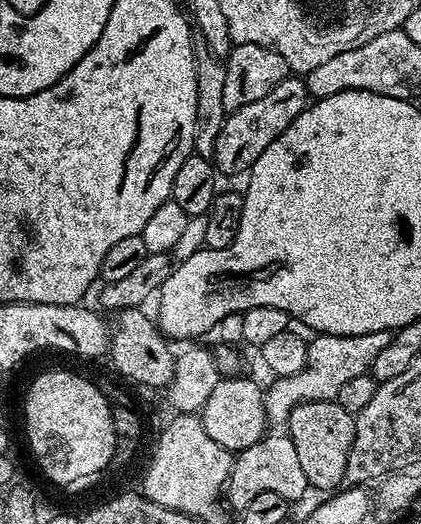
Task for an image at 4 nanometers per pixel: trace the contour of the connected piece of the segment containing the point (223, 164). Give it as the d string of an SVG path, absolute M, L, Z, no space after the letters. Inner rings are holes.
M289 76L277 84L277 88L272 88L266 96L261 96L261 100L253 100L253 104L245 104L245 108L237 108L230 111L221 124L221 132L217 136L215 145L215 156L213 165L220 174L239 174L242 175L250 171L252 164L297 120L297 116L309 105L309 95L307 93L307 83L302 77Z

